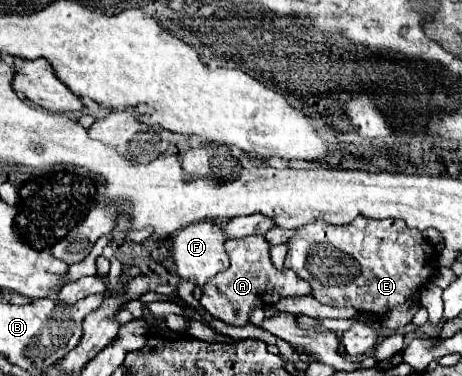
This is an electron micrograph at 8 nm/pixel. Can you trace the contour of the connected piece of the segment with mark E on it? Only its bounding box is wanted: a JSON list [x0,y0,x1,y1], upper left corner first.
[285,217,437,317]

